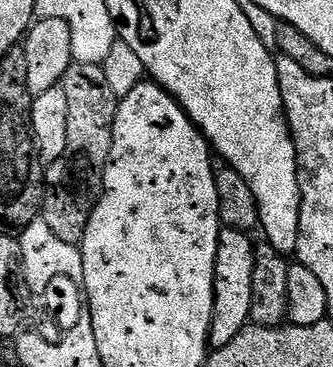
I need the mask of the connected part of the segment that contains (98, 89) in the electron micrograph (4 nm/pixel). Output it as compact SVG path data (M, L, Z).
M71 63L70 69L62 75L60 87L68 98L68 146L64 146L64 154L56 158L56 162L48 165L44 172L46 195L42 197L41 219L48 222L52 234L60 238L60 242L81 245L84 234L88 230L88 222L92 218L94 208L102 197L104 174L110 161L114 123L118 109L119 96L112 94L108 86L108 78L104 78L104 70L97 64Z

